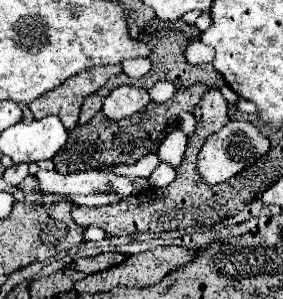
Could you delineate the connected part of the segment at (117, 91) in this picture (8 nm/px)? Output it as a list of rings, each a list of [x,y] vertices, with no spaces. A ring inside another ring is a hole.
[[[118,86],[106,96],[102,112],[110,120],[122,120],[122,118],[128,118],[128,116],[136,114],[138,110],[142,110],[148,104],[150,104],[150,96],[144,88]]]

